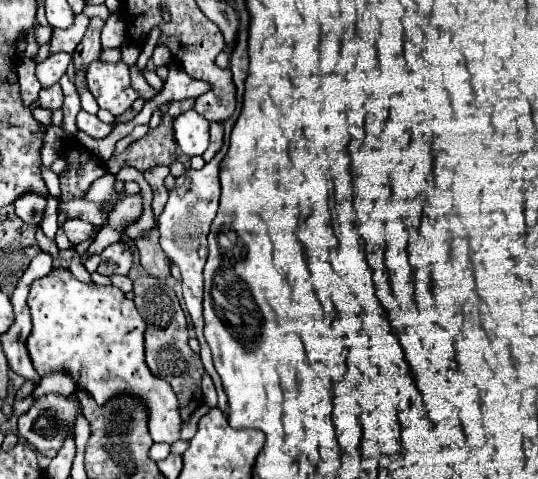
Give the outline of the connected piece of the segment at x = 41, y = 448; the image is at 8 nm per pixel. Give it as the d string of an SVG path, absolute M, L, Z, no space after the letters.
M48 394L34 400L32 408L18 418L18 432L40 454L52 458L56 456L62 438L70 424L74 424L78 412L80 406L72 400L72 396Z

